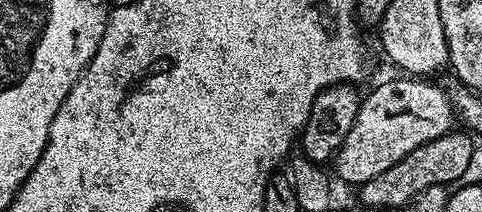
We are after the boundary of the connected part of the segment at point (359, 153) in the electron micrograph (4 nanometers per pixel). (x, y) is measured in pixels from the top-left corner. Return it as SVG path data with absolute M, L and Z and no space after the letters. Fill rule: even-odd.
M422 77L398 78L402 79L380 84L367 99L365 96L359 102L356 121L332 160L332 167L338 170L344 182L361 185L372 181L372 177L380 177L380 173L404 161L412 149L420 149L420 145L444 137L455 126L456 112L445 90L441 91L434 81Z

